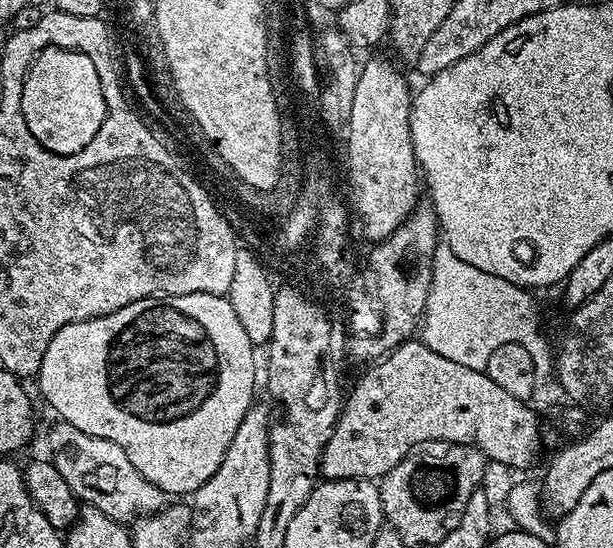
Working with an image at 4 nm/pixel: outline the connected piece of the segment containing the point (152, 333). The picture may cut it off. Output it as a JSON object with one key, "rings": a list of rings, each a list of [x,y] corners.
{"rings":[[[186,293],[185,295],[165,295],[155,299],[134,301],[114,313],[99,315],[86,321],[74,321],[58,333],[54,333],[54,341],[46,349],[46,357],[42,357],[38,386],[43,402],[48,402],[57,411],[59,418],[65,423],[74,425],[74,429],[82,429],[82,433],[102,437],[106,441],[114,441],[126,457],[130,457],[130,465],[164,492],[168,497],[188,497],[195,493],[222,465],[222,457],[226,457],[226,449],[230,449],[230,441],[234,441],[234,433],[238,433],[238,425],[246,417],[246,413],[254,405],[252,394],[256,391],[256,352],[253,343],[246,335],[238,316],[231,308],[227,297],[210,293]]]}

